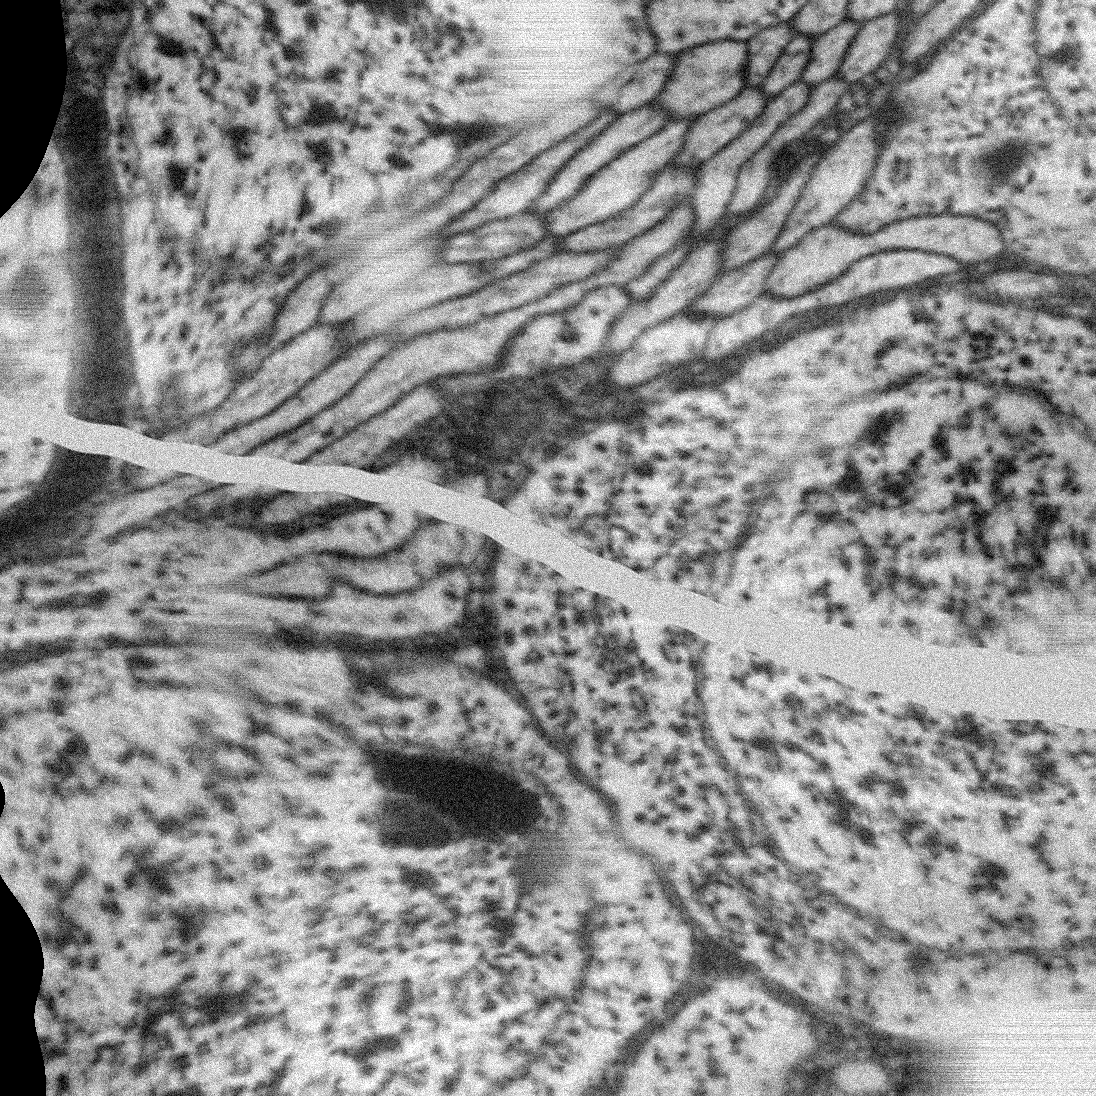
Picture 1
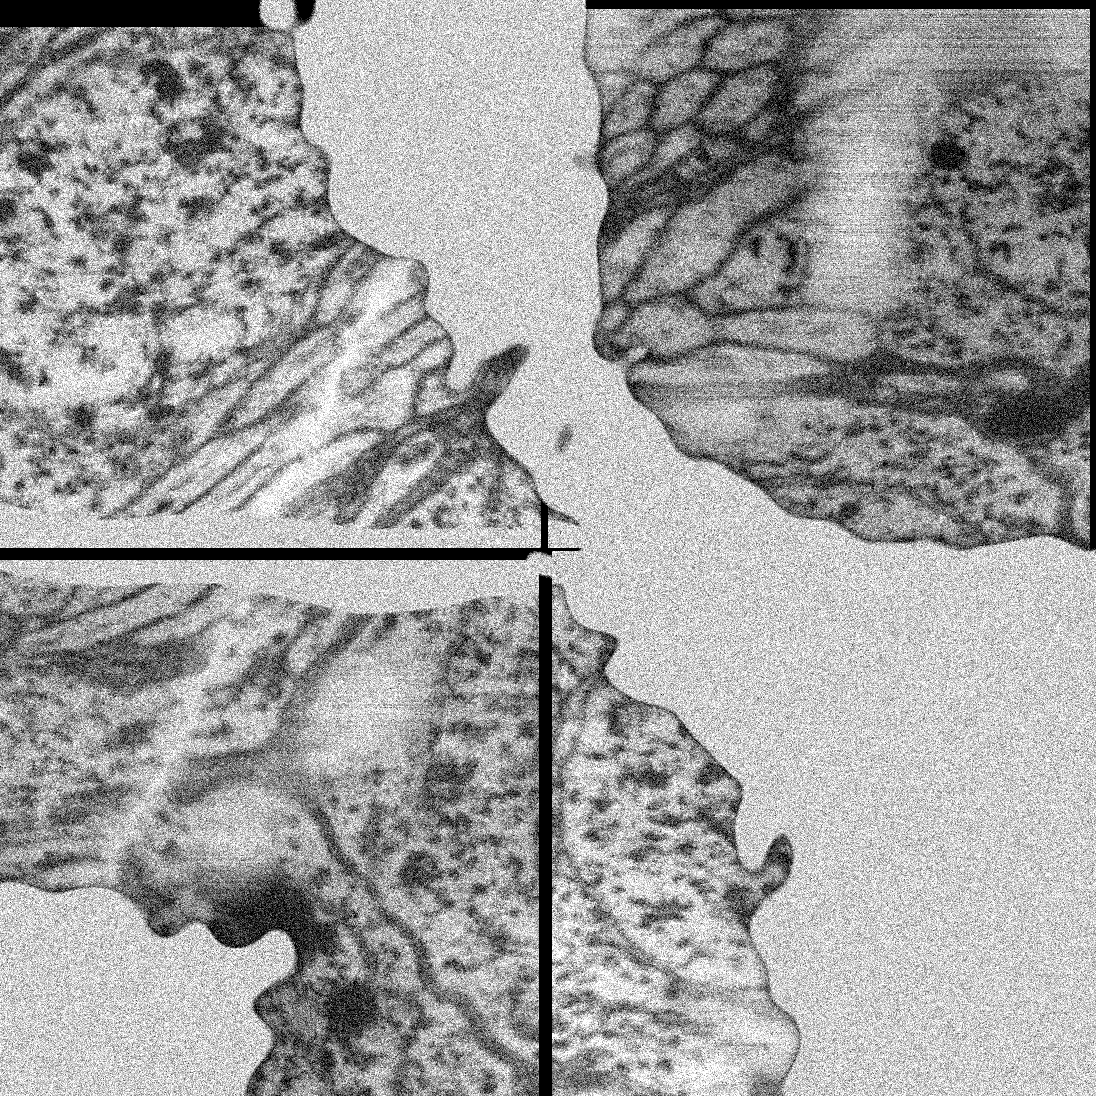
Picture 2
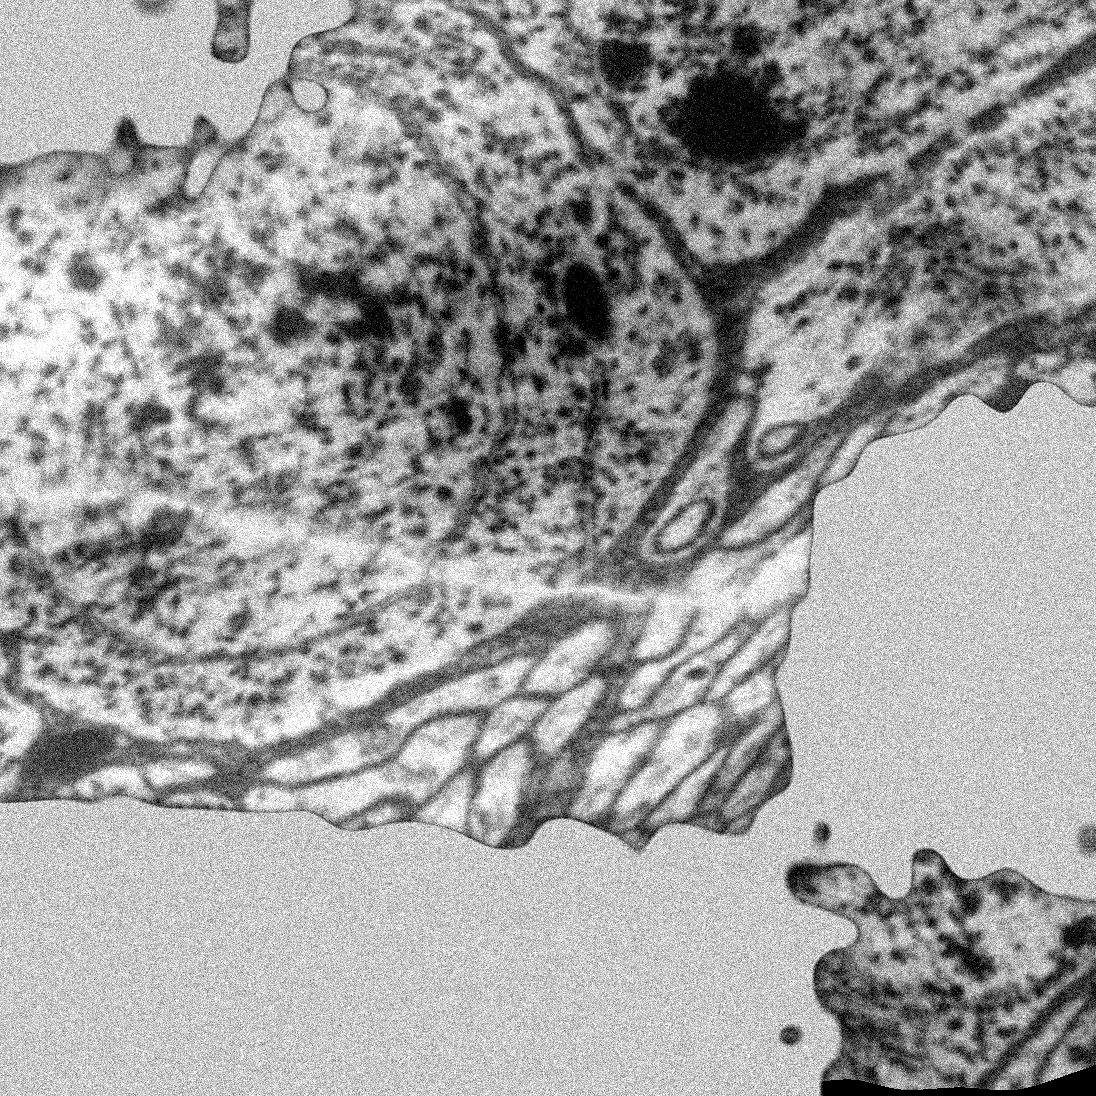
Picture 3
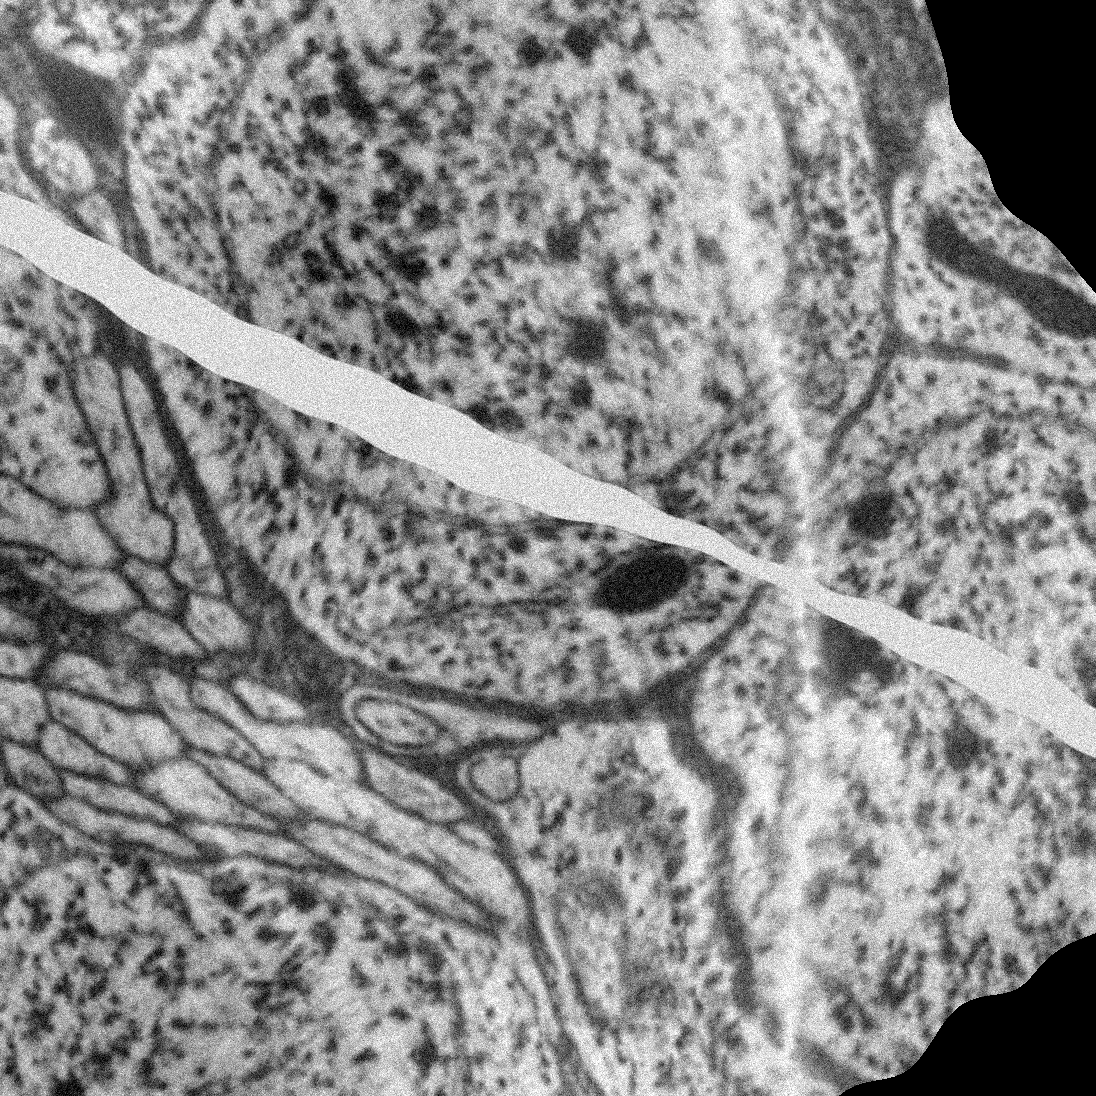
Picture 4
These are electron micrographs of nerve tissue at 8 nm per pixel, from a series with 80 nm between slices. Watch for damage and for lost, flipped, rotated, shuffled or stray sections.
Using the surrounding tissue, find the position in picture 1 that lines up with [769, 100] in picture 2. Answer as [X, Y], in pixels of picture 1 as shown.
[908, 30]

